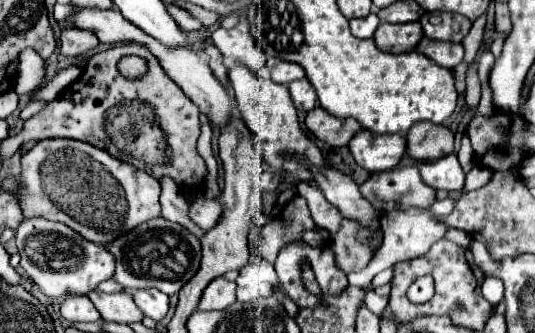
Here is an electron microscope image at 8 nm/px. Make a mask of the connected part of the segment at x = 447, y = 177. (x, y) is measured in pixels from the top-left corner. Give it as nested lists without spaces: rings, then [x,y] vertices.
[[[457,154],[443,156],[437,164],[417,164],[417,170],[425,184],[435,190],[461,190],[465,184],[465,172],[457,162]]]

